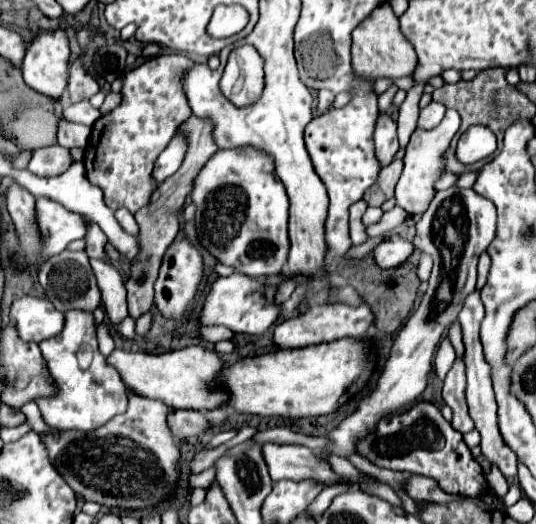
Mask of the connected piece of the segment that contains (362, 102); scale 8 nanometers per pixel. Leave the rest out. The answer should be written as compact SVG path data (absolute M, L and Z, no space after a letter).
M360 82L358 84L358 92L354 94L354 118L352 109L348 108L350 104L346 105L346 108L343 107L341 109L329 109L324 114L320 114L315 116L310 124L306 126L306 132L304 132L304 140L306 140L306 148L308 148L308 154L310 154L310 158L312 158L312 164L314 164L314 170L316 170L316 174L320 176L320 180L324 182L324 186L326 186L326 190L328 190L328 196L330 196L330 208L328 208L328 220L326 220L326 242L328 242L328 264L330 266L336 266L336 262L350 250L350 246L352 246L352 240L350 240L350 232L348 232L348 208L354 204L354 202L358 202L358 200L362 200L362 194L376 182L376 178L378 178L378 172L380 172L380 166L378 166L378 160L376 160L376 156L374 156L374 142L372 142L372 134L374 134L374 126L376 126L376 120L378 120L378 104L376 104L376 94L372 94L372 84L364 84L364 82Z

